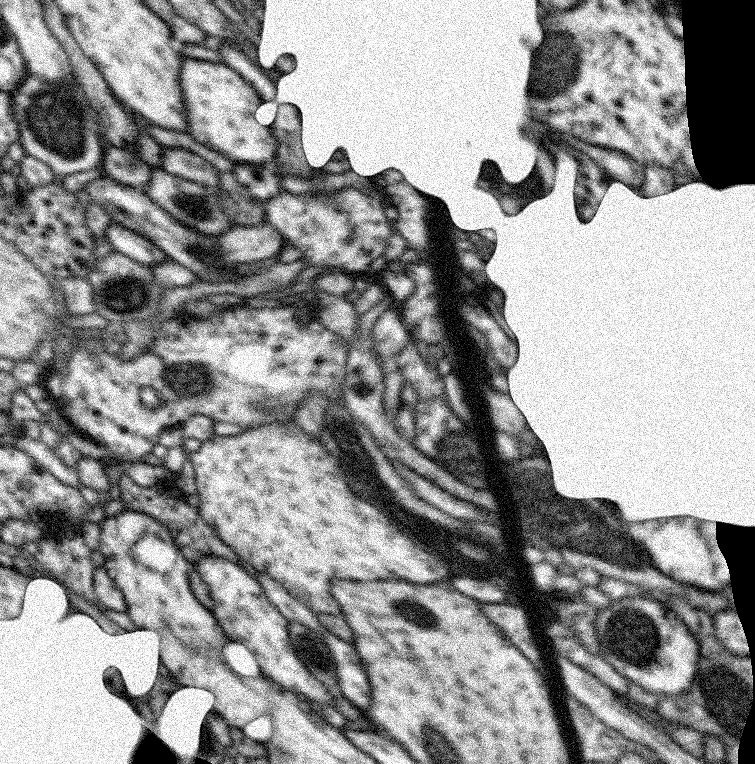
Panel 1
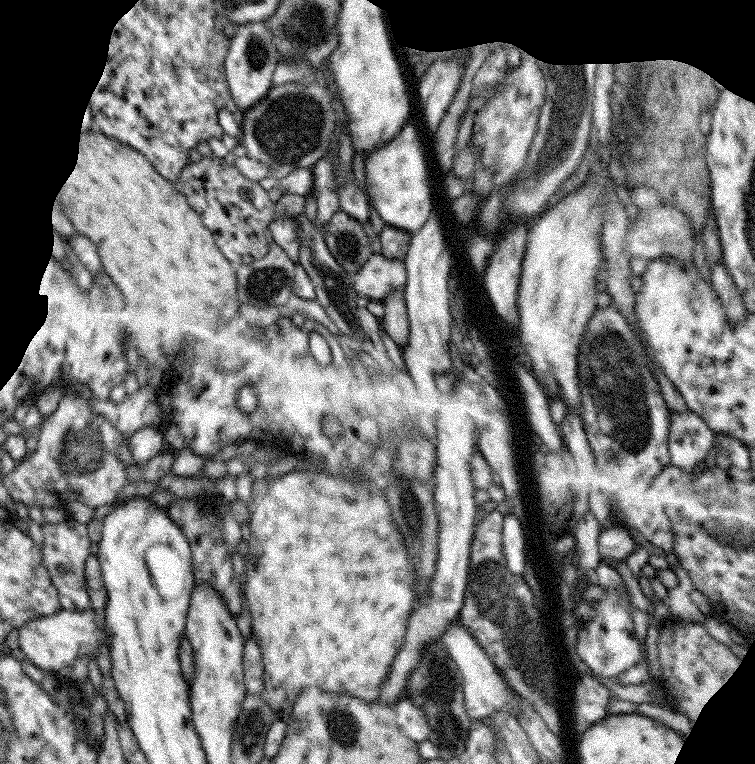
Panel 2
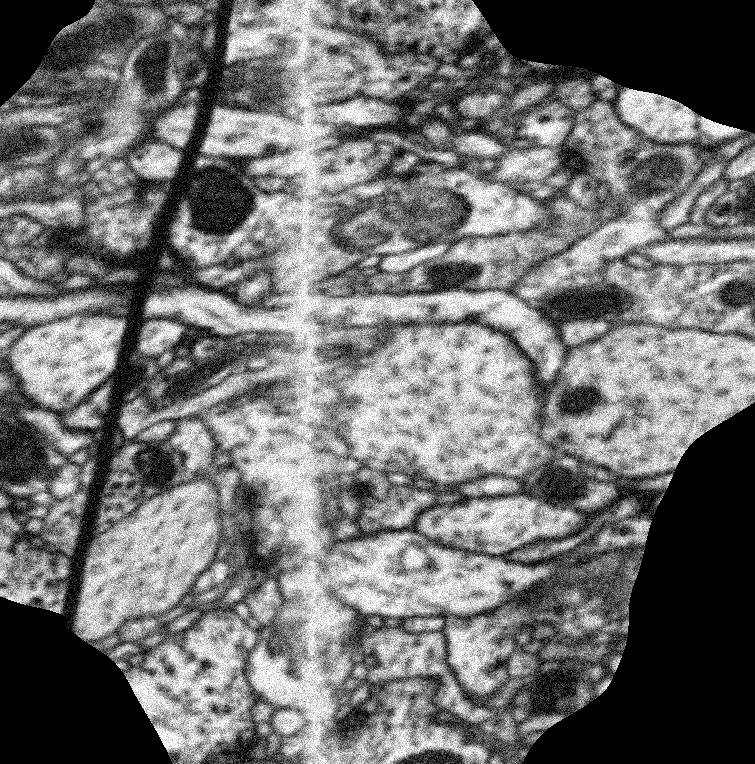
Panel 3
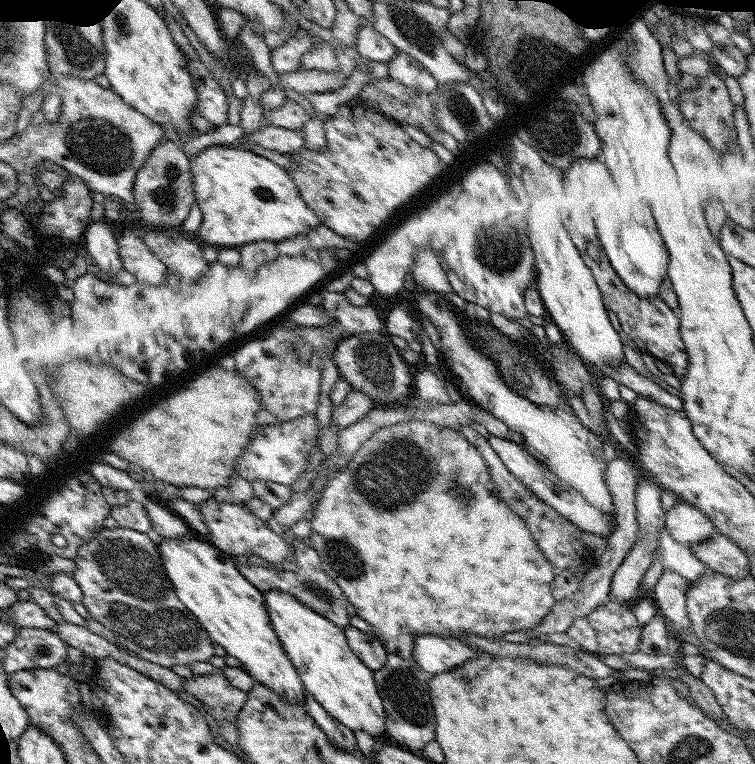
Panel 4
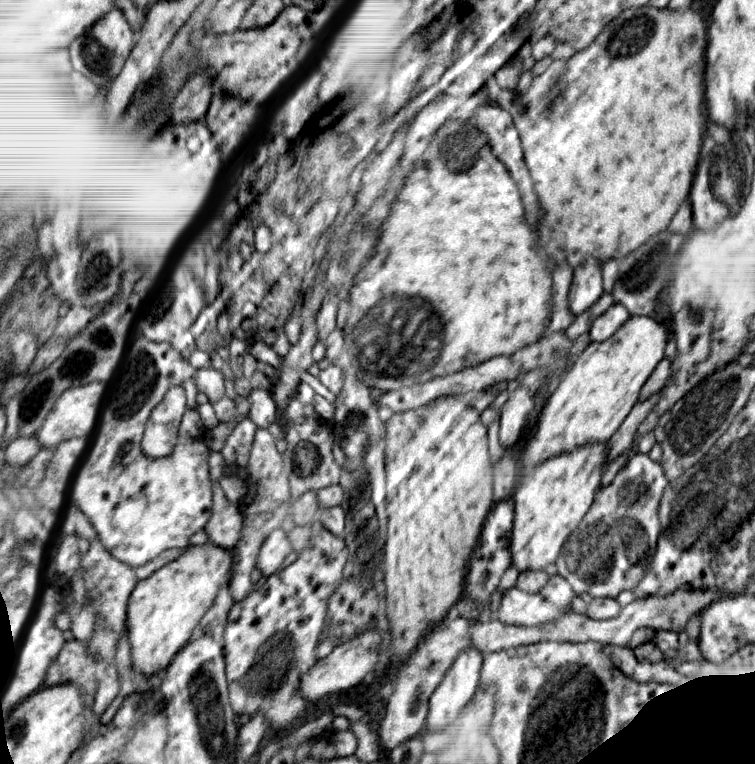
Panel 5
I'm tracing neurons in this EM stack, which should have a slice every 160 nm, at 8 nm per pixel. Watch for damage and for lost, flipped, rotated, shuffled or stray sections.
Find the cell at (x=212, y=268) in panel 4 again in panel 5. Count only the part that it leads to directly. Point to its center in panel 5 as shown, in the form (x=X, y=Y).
(x=275, y=546)

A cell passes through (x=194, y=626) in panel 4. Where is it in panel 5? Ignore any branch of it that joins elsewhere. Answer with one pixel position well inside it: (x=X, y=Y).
(x=608, y=552)

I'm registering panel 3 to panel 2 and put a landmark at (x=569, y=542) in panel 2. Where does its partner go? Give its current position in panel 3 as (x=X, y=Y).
(x=412, y=149)

